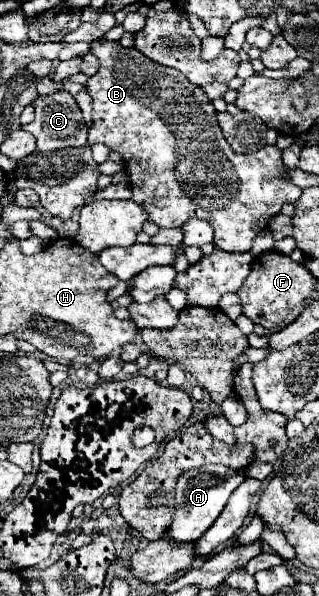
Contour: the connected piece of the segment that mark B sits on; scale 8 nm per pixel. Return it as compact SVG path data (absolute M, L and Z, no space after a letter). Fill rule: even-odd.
M98 39L92 43L92 53L100 59L100 69L94 77L90 77L90 81L86 83L86 89L88 93L92 95L94 99L94 111L92 111L92 117L94 117L94 125L92 129L88 131L88 143L94 145L94 143L104 143L106 147L110 147L112 151L118 151L122 155L122 161L126 165L126 173L130 175L130 185L132 185L132 199L136 203L140 203L144 207L144 211L148 213L148 221L156 223L158 227L180 227L184 221L192 219L192 217L200 217L200 219L206 219L212 227L214 227L214 243L224 249L224 251L250 251L252 249L252 241L254 237L268 227L268 221L270 217L278 215L282 205L284 203L296 203L302 195L302 189L296 187L294 183L290 183L288 179L284 179L282 171L280 171L280 165L282 165L282 151L276 145L265 145L258 151L250 153L250 155L240 155L240 153L234 153L234 149L228 145L228 141L224 139L218 123L216 123L216 111L210 103L210 99L204 95L204 91L196 85L192 85L184 75L180 75L180 71L176 69L168 69L164 65L158 65L158 63L152 63L148 57L144 57L140 51L136 51L134 47L130 49L124 49L120 43L116 41L106 41L106 39Z

